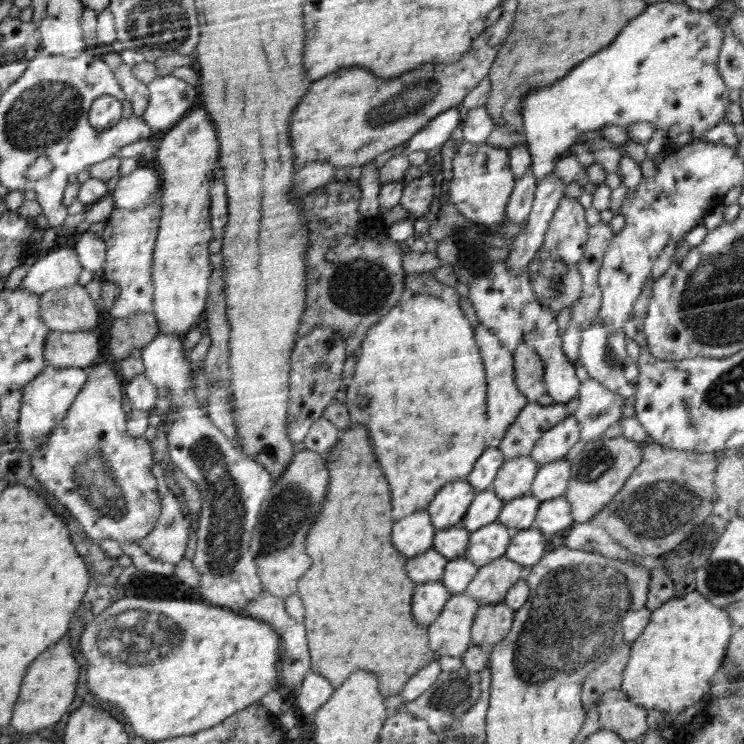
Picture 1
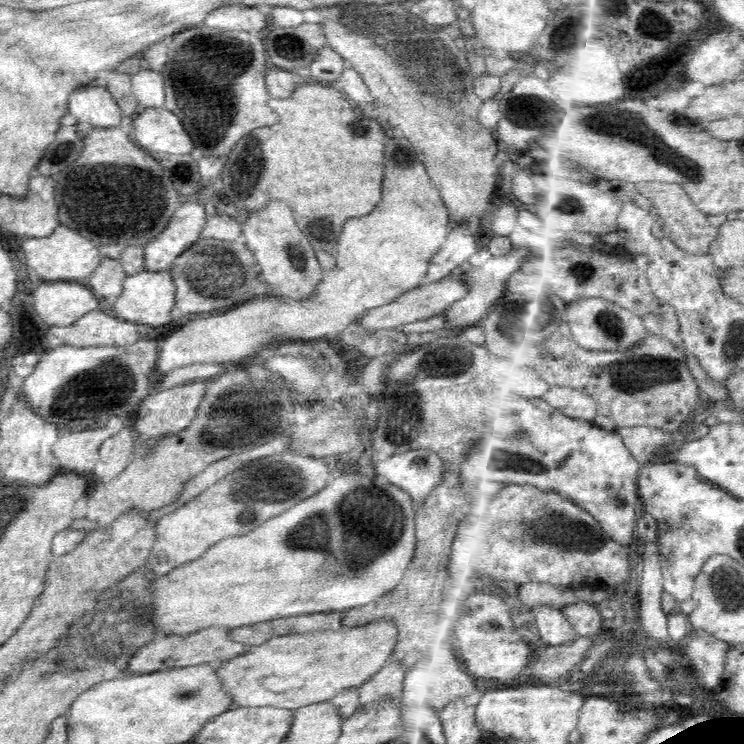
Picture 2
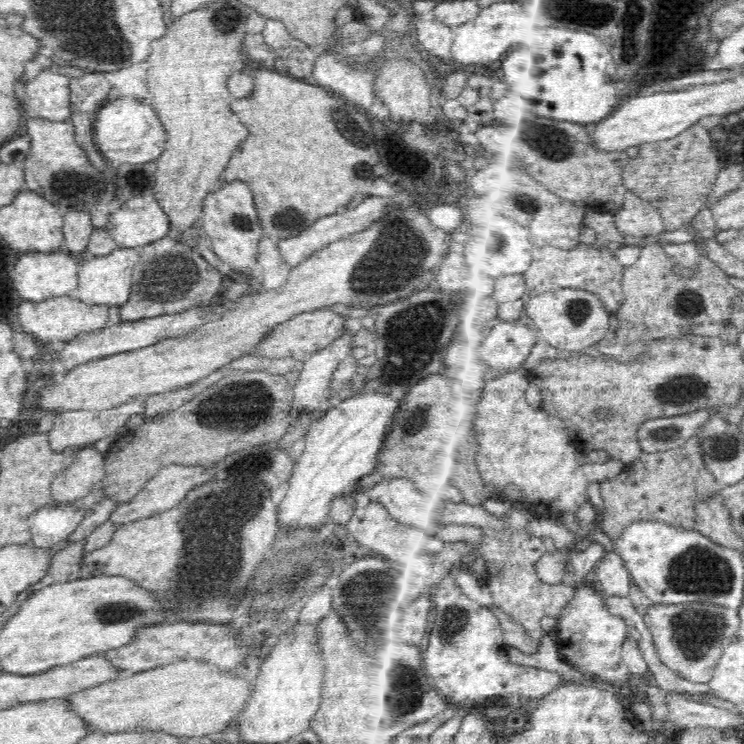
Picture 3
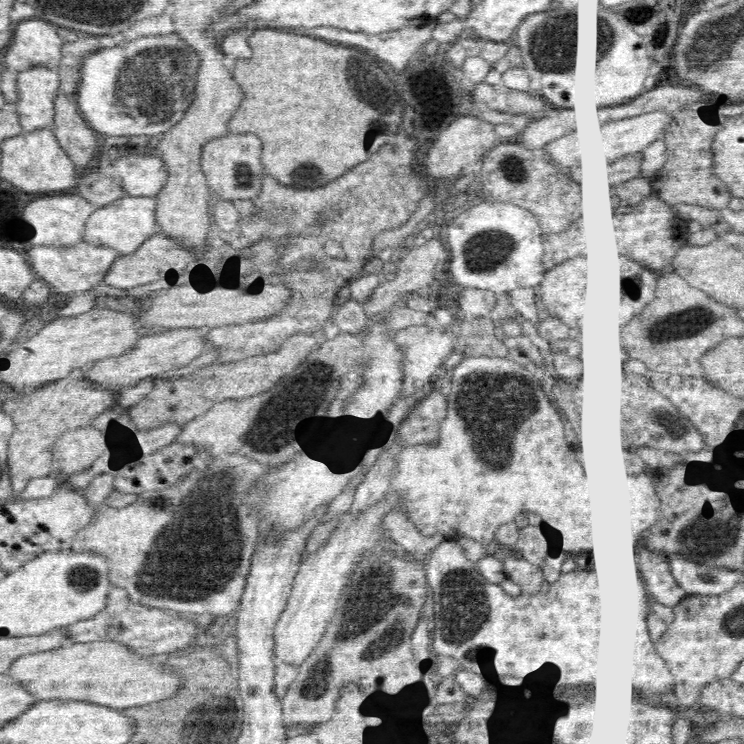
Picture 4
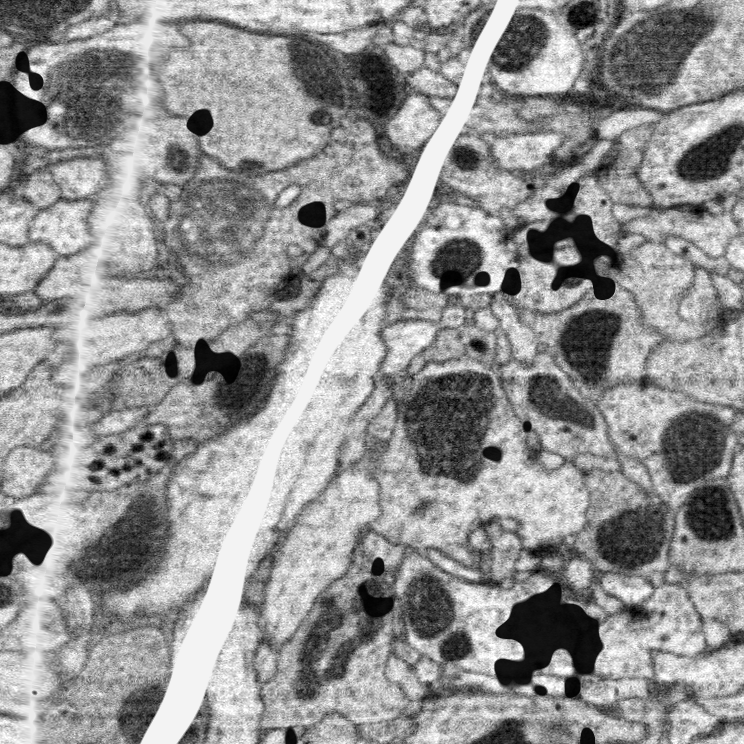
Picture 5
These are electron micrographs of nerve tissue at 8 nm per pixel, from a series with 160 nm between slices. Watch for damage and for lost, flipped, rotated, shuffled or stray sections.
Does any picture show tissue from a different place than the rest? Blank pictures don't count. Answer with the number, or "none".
1

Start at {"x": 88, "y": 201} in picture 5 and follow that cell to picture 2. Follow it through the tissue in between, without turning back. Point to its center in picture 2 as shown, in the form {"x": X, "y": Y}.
{"x": 148, "y": 298}

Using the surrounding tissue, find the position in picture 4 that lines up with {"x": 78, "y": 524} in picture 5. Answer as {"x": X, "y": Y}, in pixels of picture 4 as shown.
{"x": 137, "y": 530}

